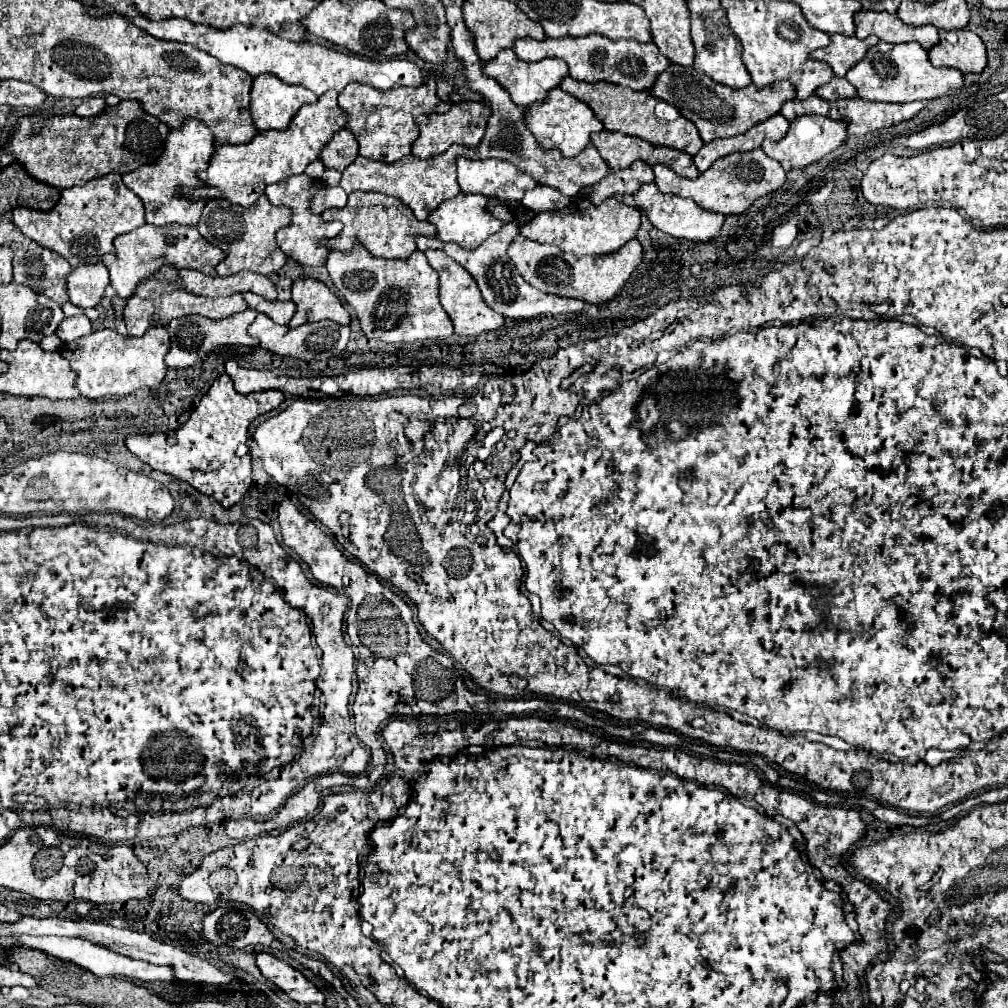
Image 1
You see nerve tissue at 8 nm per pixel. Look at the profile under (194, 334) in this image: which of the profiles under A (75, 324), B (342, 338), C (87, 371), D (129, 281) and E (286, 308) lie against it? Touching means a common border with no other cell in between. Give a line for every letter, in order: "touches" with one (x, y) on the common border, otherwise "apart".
A: apart
B: touches (250, 334)
C: touches (169, 347)
D: apart
E: touches (253, 309)

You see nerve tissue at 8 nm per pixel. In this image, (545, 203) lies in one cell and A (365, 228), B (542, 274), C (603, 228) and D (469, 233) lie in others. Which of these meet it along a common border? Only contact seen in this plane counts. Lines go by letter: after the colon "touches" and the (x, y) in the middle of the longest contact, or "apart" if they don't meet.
A: apart
B: apart
C: touches (554, 210)
D: apart

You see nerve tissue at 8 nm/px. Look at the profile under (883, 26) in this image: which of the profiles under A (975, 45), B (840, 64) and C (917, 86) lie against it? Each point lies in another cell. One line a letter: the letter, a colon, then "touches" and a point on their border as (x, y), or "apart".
A: touches (938, 41)
B: touches (867, 37)
C: touches (904, 42)

